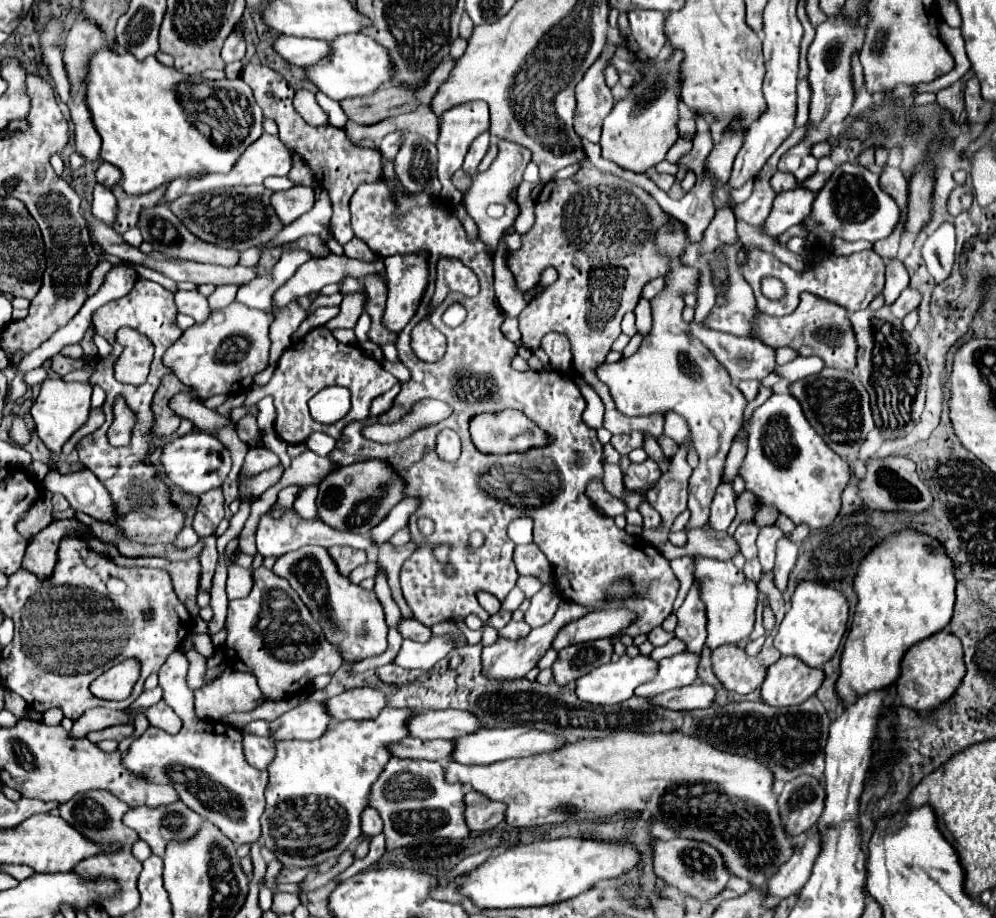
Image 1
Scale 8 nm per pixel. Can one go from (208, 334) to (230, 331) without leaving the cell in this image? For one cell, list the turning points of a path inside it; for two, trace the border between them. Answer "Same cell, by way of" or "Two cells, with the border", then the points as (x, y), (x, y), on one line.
Same cell, by way of (219, 331)

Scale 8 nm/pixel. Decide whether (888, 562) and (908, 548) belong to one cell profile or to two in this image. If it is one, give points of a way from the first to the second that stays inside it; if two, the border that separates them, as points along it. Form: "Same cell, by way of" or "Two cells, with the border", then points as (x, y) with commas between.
Same cell, by way of (895, 550)

